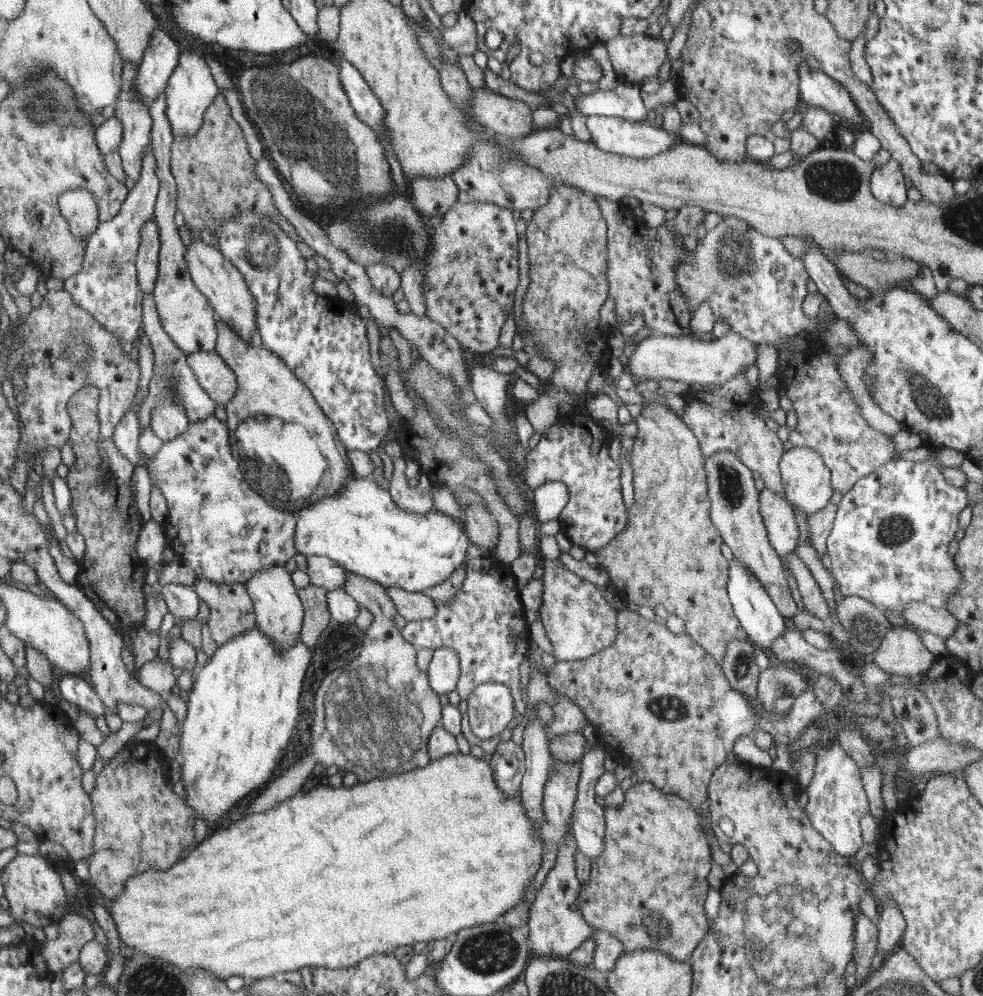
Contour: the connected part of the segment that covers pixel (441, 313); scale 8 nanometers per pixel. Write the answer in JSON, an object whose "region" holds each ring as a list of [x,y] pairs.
{"region":[[[457,201],[452,208],[444,214],[442,223],[433,228],[435,234],[433,234],[433,243],[435,249],[432,250],[431,256],[428,257],[426,269],[422,269],[422,276],[424,277],[424,300],[426,300],[426,317],[431,320],[438,321],[445,330],[448,331],[455,340],[460,344],[461,348],[468,353],[472,354],[490,354],[492,350],[500,346],[500,335],[502,334],[502,326],[506,322],[506,316],[510,314],[510,308],[512,308],[512,300],[514,300],[514,294],[516,294],[516,288],[518,288],[518,234],[516,234],[516,222],[512,218],[512,210],[508,207],[501,207],[492,203],[480,203],[480,202],[467,202],[466,204],[460,204]]]}

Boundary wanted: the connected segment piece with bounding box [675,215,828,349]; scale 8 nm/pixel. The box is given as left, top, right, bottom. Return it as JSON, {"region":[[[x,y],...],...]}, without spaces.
{"region":[[[736,215],[724,216],[722,224],[715,226],[703,239],[697,240],[696,250],[686,251],[685,257],[678,261],[675,270],[676,285],[686,297],[690,313],[708,301],[716,321],[726,321],[732,328],[729,333],[742,336],[752,344],[765,343],[780,348],[786,338],[793,338],[807,331],[817,338],[828,330],[828,319],[808,319],[802,312],[802,303],[809,294],[806,280],[809,279],[803,261],[792,256],[792,250],[784,246],[784,238],[769,237],[749,225],[745,218]]]}

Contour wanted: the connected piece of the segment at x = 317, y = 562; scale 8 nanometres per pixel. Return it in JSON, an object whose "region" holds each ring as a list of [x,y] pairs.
{"region":[[[306,557],[308,569],[306,572],[312,585],[325,588],[327,591],[343,588],[347,579],[347,571],[335,560],[327,557]]]}

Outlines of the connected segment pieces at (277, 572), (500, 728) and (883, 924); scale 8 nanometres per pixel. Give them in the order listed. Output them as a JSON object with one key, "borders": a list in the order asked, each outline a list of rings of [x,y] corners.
{"borders":[[[[272,565],[271,568],[268,567],[256,573],[250,581],[245,583],[245,586],[254,601],[256,619],[258,619],[256,627],[260,627],[260,630],[263,630],[264,634],[270,637],[283,653],[300,639],[303,618],[306,616],[303,601],[299,597],[298,589],[292,583],[290,573],[285,565]]],[[[484,683],[471,693],[467,713],[476,741],[502,734],[514,720],[516,711],[512,690],[504,683]]],[[[894,900],[885,903],[876,925],[879,930],[877,952],[885,950],[884,960],[889,956],[896,942],[901,940],[906,926],[904,915]]]]}

